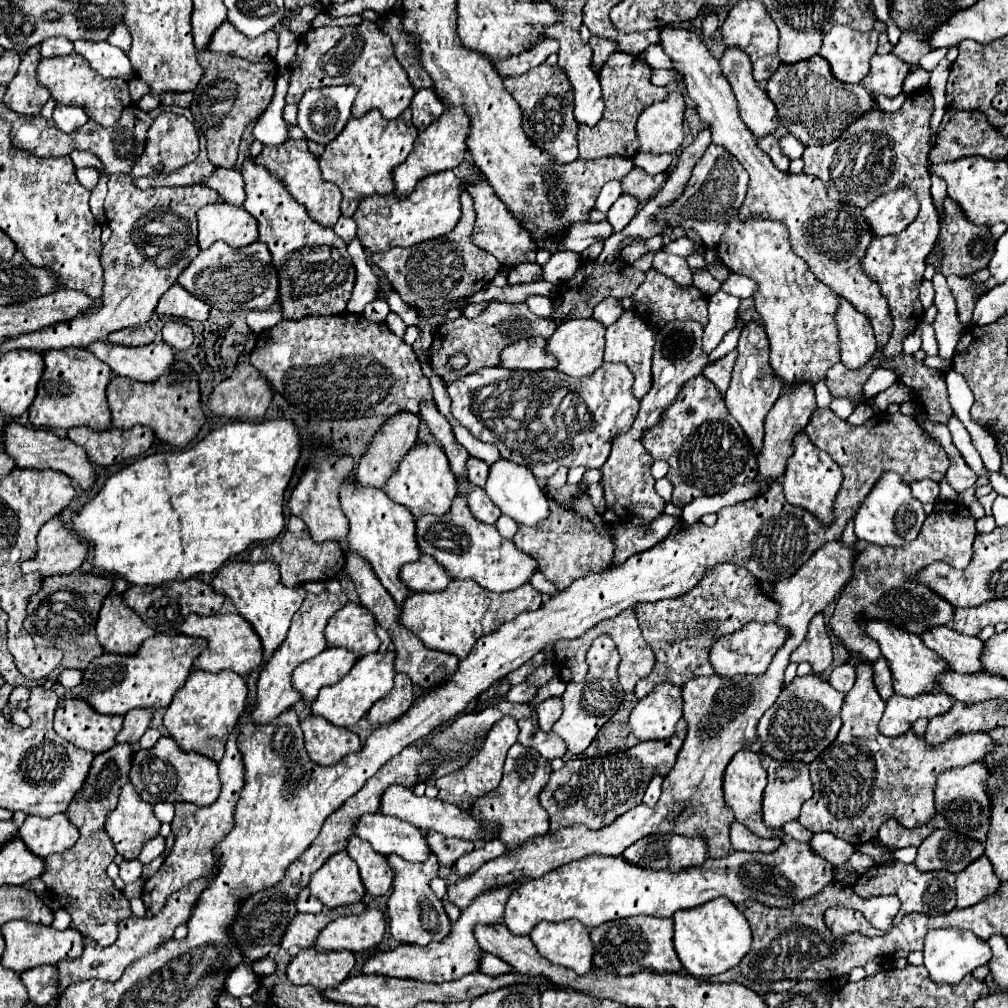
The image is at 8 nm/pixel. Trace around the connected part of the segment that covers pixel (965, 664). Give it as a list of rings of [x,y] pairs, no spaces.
[[[937,626],[921,634],[921,640],[929,650],[937,652],[953,672],[975,674],[981,672],[981,648],[983,642],[977,636],[957,634],[949,626]]]

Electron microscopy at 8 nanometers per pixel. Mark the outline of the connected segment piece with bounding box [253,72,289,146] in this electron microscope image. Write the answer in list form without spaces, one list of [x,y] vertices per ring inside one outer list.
[[[281,72],[277,76],[275,96],[273,96],[269,108],[261,114],[257,126],[253,128],[255,140],[261,140],[267,146],[285,144],[285,140],[289,140],[289,130],[287,130],[285,120],[283,120],[283,106],[285,106],[287,86],[289,86],[289,74]]]

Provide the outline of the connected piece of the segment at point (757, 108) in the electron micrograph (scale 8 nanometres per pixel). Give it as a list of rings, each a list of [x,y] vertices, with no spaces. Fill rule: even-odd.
[[[729,48],[729,50],[725,50],[719,64],[721,64],[723,76],[729,80],[731,88],[735,92],[735,98],[739,104],[739,116],[745,122],[745,126],[749,128],[749,132],[755,138],[763,138],[767,134],[773,134],[777,128],[777,110],[775,110],[773,102],[769,100],[769,96],[765,94],[765,90],[761,90],[759,84],[753,80],[753,68],[751,68],[749,56],[739,48]]]

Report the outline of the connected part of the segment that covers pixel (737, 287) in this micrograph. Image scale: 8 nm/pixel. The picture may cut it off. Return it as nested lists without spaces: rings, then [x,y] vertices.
[[[729,274],[729,278],[723,282],[723,290],[727,294],[733,294],[737,298],[751,298],[753,292],[757,290],[757,284],[747,278],[747,276],[741,276],[741,274]]]

